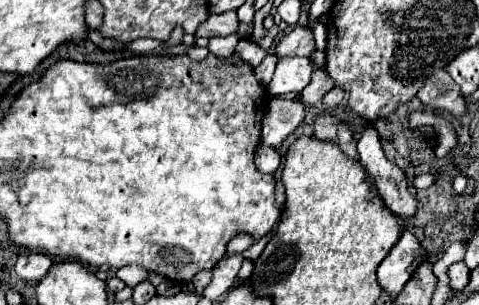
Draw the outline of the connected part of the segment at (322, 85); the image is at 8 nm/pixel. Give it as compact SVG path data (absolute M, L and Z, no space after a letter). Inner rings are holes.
M320 68L312 74L312 82L302 90L300 102L304 102L306 106L314 106L332 88L334 88L334 80L330 78L330 74L324 68Z

